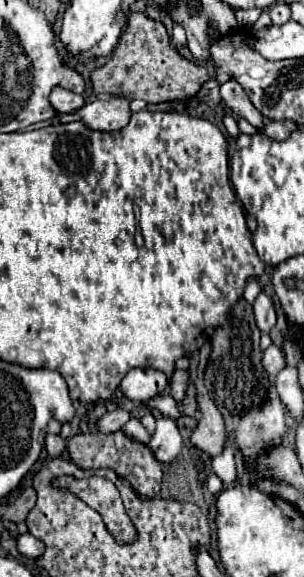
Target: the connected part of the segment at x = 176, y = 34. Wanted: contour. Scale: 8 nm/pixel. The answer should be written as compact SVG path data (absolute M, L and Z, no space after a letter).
M173 18L173 30L171 30L171 42L173 42L173 46L175 48L181 48L181 46L185 46L187 44L187 38L185 38L185 30L175 22L175 18Z

